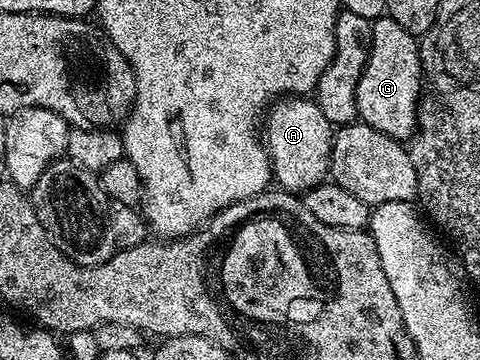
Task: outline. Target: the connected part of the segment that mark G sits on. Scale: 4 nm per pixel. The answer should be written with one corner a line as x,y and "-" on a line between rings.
380,17
371,25
371,51
367,55
365,73
357,83
359,119
373,129
400,141
414,136
419,121
419,105
423,86
423,66
419,60
419,43
397,21

